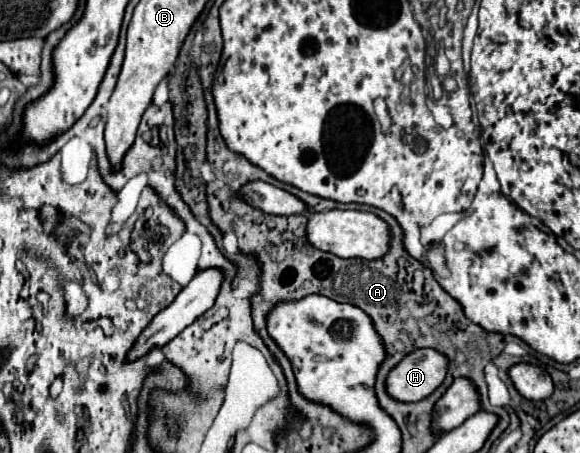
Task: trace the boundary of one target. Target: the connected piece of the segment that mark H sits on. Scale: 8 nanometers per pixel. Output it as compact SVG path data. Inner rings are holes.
M419 348L405 356L387 376L387 392L401 402L427 398L447 376L447 356L433 348Z

